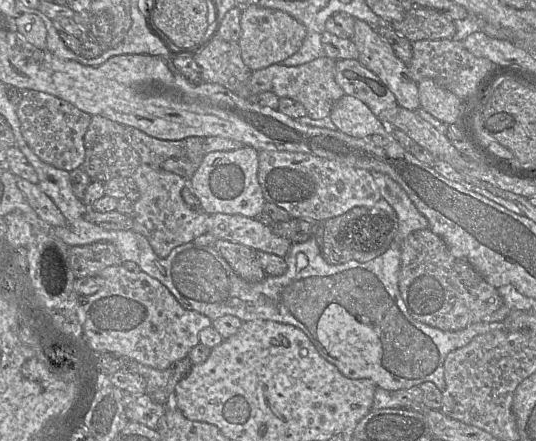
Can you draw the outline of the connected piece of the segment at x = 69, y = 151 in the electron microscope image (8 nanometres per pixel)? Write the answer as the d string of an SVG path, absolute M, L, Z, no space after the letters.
M36 90L25 92L17 105L17 115L24 140L43 162L68 172L83 164L84 135L91 121L91 115L63 99Z

